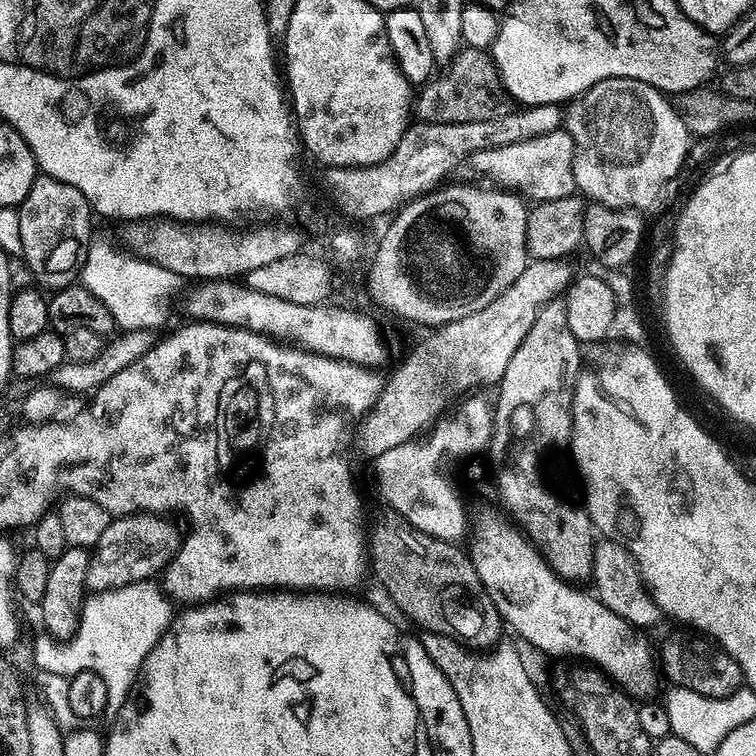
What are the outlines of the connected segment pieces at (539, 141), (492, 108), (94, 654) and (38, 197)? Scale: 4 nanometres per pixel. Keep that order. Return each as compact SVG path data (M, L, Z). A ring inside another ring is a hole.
M557 130L530 138L526 142L514 142L510 146L498 146L490 150L474 152L470 165L480 176L485 176L489 185L500 190L515 192L532 202L557 200L577 191L574 182L574 146L570 134ZM529 196L529 197L528 197Z
M461 47L443 72L444 76L437 75L419 89L414 100L414 116L417 121L426 124L482 122L513 111L514 101L500 80L500 72L492 61L491 51Z
M151 579L124 585L121 588L93 591L85 599L84 609L80 611L80 625L76 635L71 640L60 643L47 634L40 634L36 645L32 648L32 658L40 667L41 673L49 672L69 678L83 672L98 674L98 678L102 678L102 682L106 682L106 694L108 695L103 717L111 722L115 720L118 713L121 712L122 706L133 695L138 684L140 670L143 668L150 650L154 650L154 646L162 638L164 631L168 629L168 623L172 621L173 615L173 601L160 584Z
M37 175L34 186L30 186L30 194L26 194L18 209L19 255L24 256L29 270L36 275L37 285L55 290L67 288L69 284L75 284L81 279L84 264L88 261L88 250L94 239L92 220L94 221L92 203L84 197L82 190L74 190L74 186L66 182L58 182L58 178Z

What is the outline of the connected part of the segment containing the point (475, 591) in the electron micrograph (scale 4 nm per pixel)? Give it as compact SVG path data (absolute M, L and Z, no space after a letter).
M395 514L380 516L372 524L366 544L370 549L370 572L380 579L380 584L392 595L392 600L424 632L438 632L461 642L470 642L476 650L488 650L501 639L500 611L494 606L490 594L482 586L472 565L472 557L451 540L439 540L418 530L406 518Z

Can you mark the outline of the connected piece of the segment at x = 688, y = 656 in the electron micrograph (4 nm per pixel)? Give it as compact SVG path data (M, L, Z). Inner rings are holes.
M676 630L680 632L672 632L664 640L664 645L658 648L658 664L666 675L672 679L671 683L677 688L685 688L686 690L694 690L694 694L702 694L706 698L726 698L730 694L734 694L739 688L745 687L744 675L738 666L738 662L734 662L734 658L730 653L725 652L719 644L708 639L703 634L697 634L692 630Z

